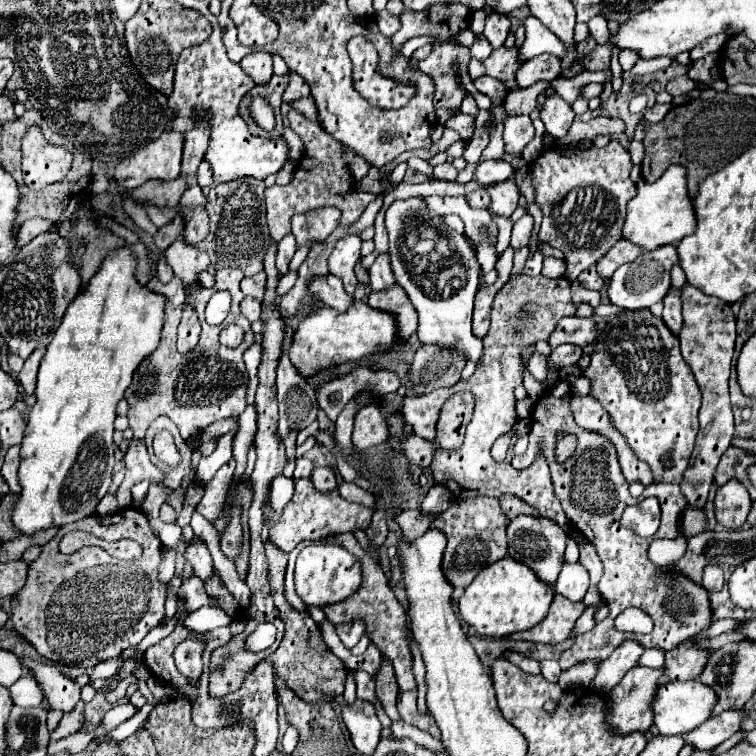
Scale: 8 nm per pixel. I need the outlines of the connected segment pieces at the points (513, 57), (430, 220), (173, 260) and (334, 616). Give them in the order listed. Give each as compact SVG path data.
M513 46L513 48L497 48L491 52L491 56L481 62L481 60L475 60L471 58L469 62L469 74L471 78L477 78L477 76L493 76L497 80L501 80L503 84L507 84L509 90L513 88L519 88L517 86L517 80L515 80L515 74L517 70L523 66L525 62L519 60L519 46Z
M421 198L395 200L385 216L389 232L391 268L397 284L407 292L419 312L417 336L421 344L455 348L465 360L481 362L483 342L471 332L473 296L479 286L479 262L473 242L441 222L429 212Z
M175 240L165 250L165 258L167 258L167 264L173 268L175 276L181 278L185 290L199 286L199 274L209 268L207 252L201 252L185 244L183 240Z
M349 532L349 534L337 534L337 536L331 536L329 542L333 544L339 544L343 546L345 550L349 550L353 556L359 558L361 562L361 570L363 570L363 580L361 580L361 586L359 590L346 600L328 605L323 608L327 619L333 623L344 624L351 620L361 618L367 622L367 634L369 638L377 644L377 648L381 652L385 652L391 660L393 660L393 666L395 666L395 678L397 678L397 684L399 684L399 690L407 690L407 692L417 692L417 680L413 676L413 654L411 654L411 642L409 642L409 626L407 626L407 610L401 606L401 602L395 598L393 590L391 590L391 584L389 580L385 578L383 570L379 564L375 564L367 552L359 546L359 542L355 540L355 536Z

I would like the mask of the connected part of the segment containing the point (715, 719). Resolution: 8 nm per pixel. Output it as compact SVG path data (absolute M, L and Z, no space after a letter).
M727 710L719 716L711 716L705 724L701 724L697 730L683 734L687 744L693 744L697 750L711 750L713 746L719 746L727 738L731 738L735 732L743 730L743 722L749 718L749 710Z

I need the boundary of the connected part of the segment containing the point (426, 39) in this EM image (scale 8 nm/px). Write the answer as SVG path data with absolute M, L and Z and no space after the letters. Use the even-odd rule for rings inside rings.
M419 36L419 38L411 38L411 40L407 40L403 46L401 46L401 54L403 56L411 56L419 46L423 46L423 44L431 44L433 42L433 38L431 36Z

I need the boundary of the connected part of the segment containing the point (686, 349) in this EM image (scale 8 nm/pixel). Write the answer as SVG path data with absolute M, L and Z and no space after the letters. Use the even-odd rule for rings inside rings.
M685 284L681 288L681 302L683 302L683 330L679 334L681 354L683 360L689 364L689 368L693 370L697 386L703 394L703 404L699 408L701 430L697 434L697 444L691 456L691 464L681 482L681 492L685 494L691 506L703 508L707 502L707 494L719 458L729 448L733 438L733 412L729 404L727 380L729 380L731 358L735 348L735 314L727 302L707 296L703 294L703 290L691 284Z

